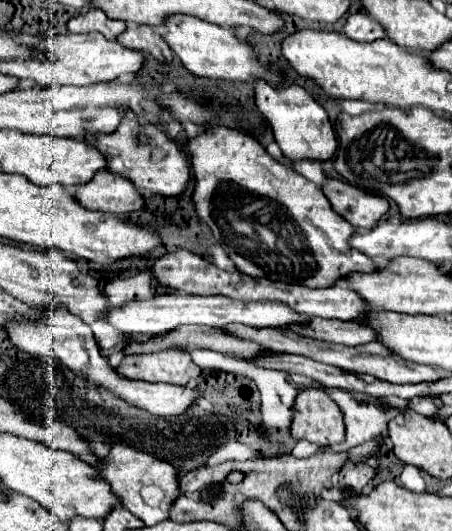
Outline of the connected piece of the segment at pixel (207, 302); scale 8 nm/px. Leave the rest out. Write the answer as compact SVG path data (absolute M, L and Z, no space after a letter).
M158 294L150 300L130 302L122 308L114 308L108 312L106 322L120 328L126 334L140 336L164 336L186 324L202 324L202 326L228 326L228 324L244 324L252 328L292 328L304 326L310 322L310 316L298 314L290 306L282 302L242 302L226 296L184 296L184 294Z

